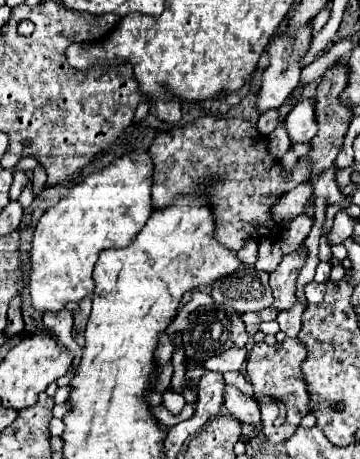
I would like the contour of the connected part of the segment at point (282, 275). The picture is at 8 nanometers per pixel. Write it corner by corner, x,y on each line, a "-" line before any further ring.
301,246
295,252
285,254
281,264
277,266
277,270
271,272
269,286
273,290
273,296
275,296
273,306
277,310
289,310
295,304
295,300
297,300
295,298
295,280
297,280
301,266
305,264
305,258
307,258
307,250
305,250
305,246

